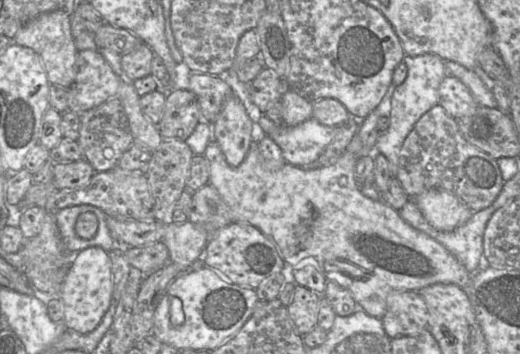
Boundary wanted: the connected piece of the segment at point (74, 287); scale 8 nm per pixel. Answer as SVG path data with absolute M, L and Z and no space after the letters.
M89 247L72 257L59 297L64 304L63 324L67 330L86 334L102 320L112 301L112 273L109 252L101 247Z

